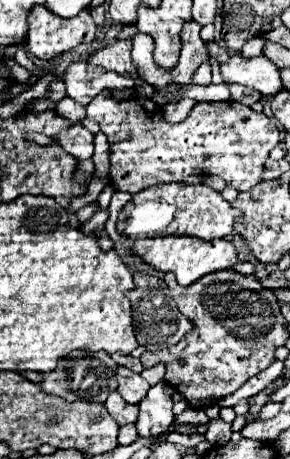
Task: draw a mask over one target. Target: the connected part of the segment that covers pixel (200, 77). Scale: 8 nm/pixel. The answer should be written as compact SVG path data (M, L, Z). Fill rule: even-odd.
M205 62L201 64L201 68L197 68L195 76L193 76L195 84L211 84L211 64Z

